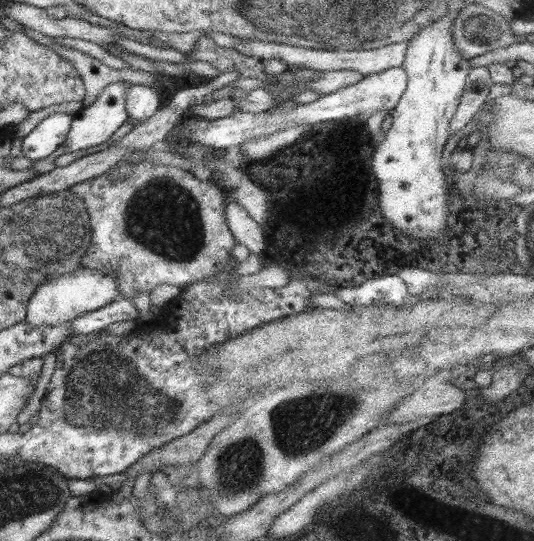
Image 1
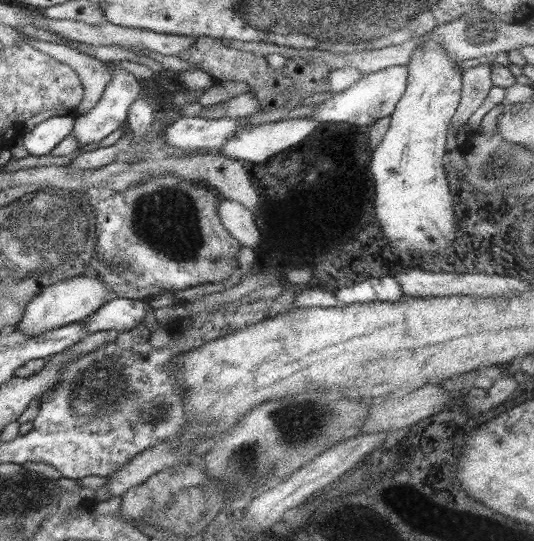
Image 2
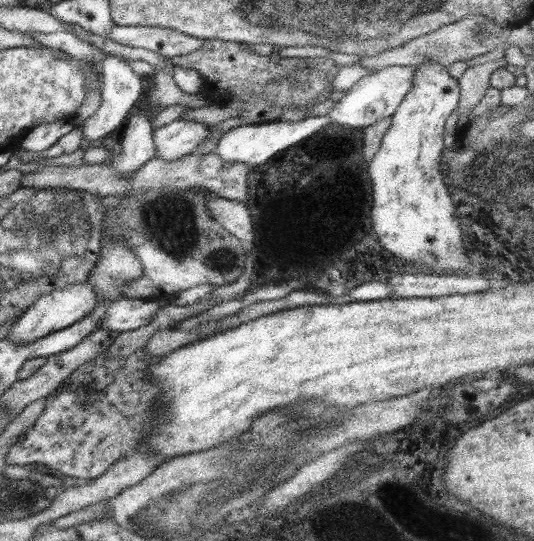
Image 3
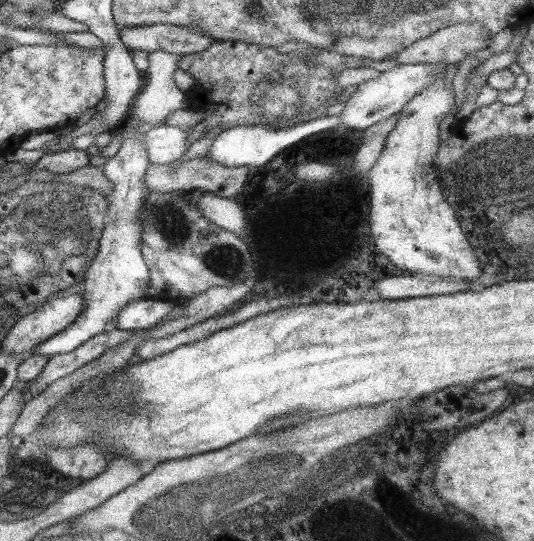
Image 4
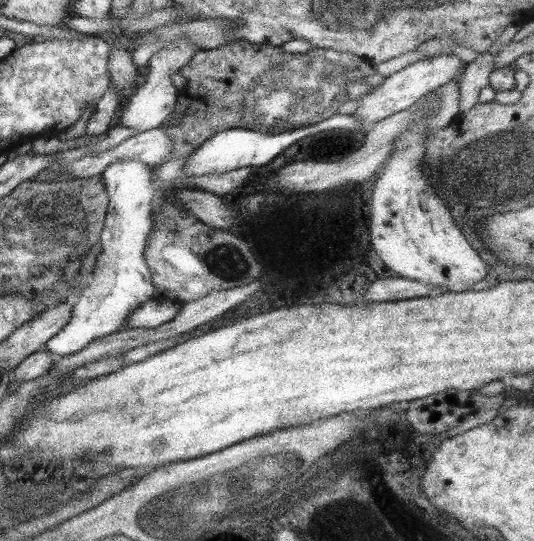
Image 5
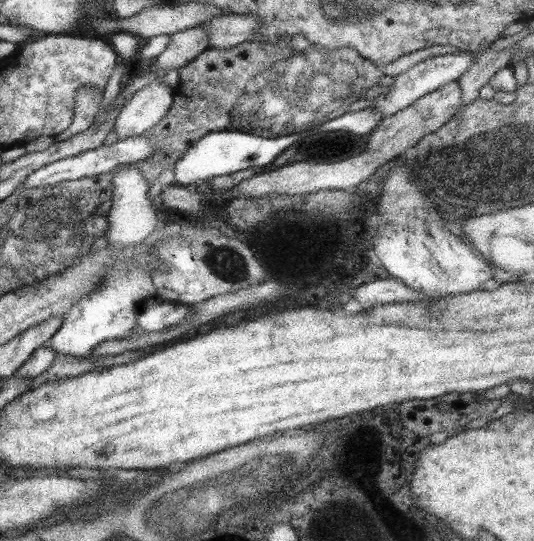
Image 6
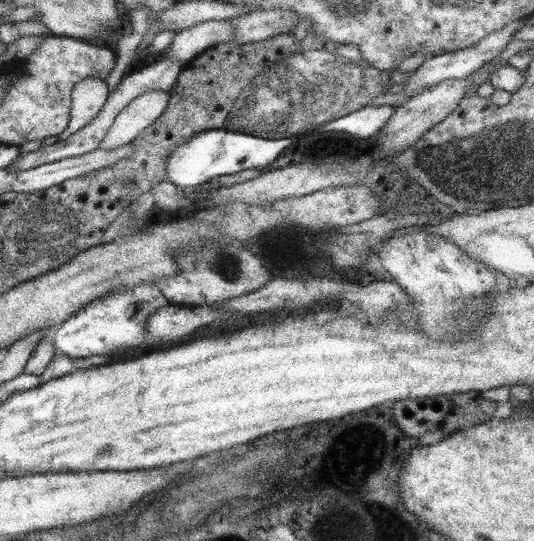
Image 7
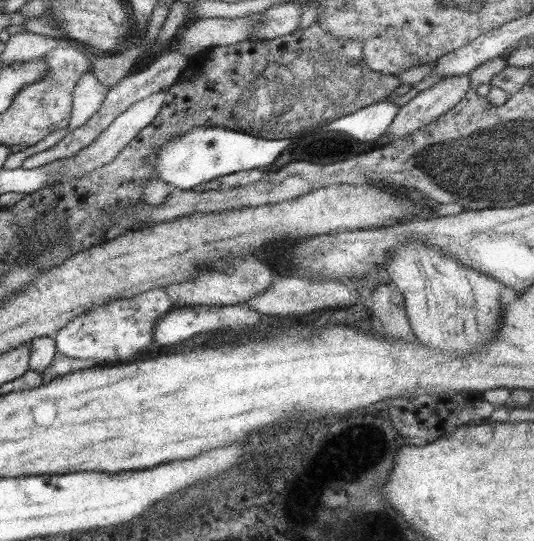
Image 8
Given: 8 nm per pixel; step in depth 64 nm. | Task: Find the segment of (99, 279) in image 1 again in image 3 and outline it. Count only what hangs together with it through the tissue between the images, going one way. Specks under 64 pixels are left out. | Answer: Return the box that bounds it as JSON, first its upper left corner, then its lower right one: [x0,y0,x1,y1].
[6,282,94,344]

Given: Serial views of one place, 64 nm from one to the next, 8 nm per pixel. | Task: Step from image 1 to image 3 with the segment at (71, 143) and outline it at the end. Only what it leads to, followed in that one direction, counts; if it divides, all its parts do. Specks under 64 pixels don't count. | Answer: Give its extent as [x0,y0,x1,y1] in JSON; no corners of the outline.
[77,55,144,141]

